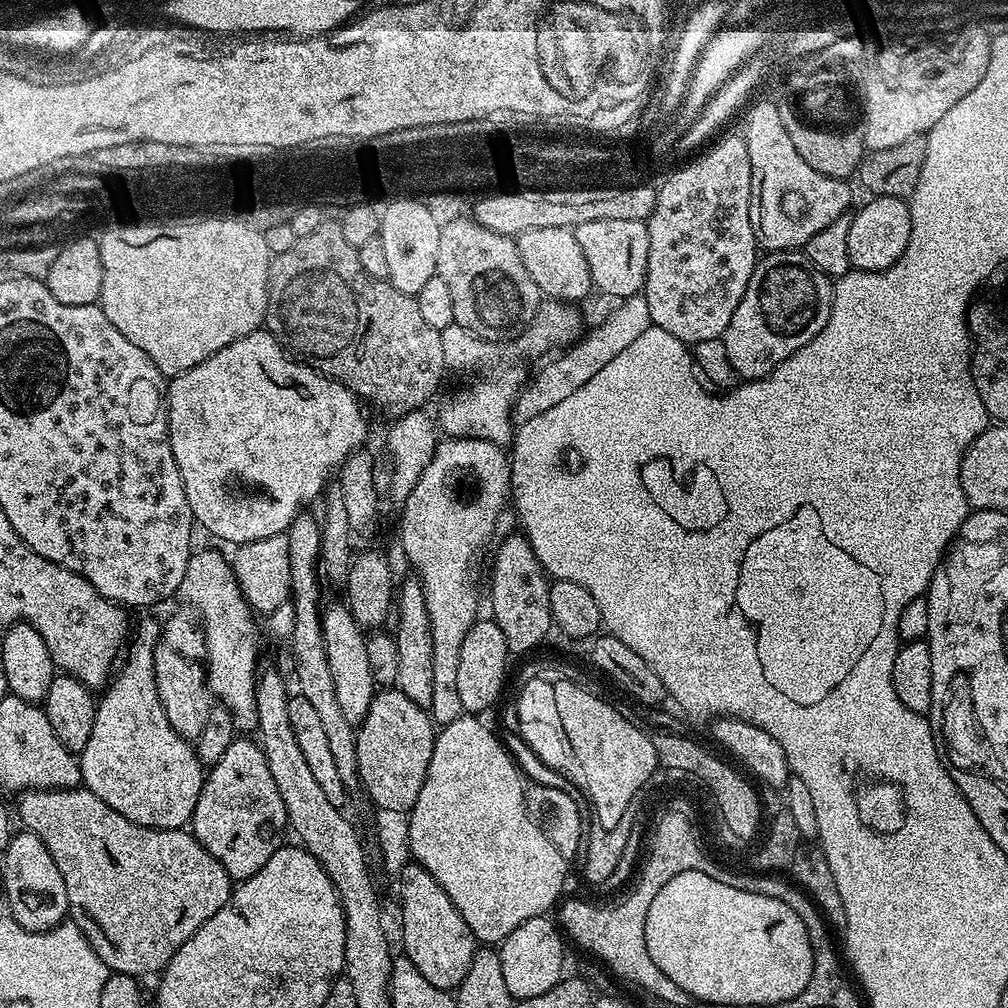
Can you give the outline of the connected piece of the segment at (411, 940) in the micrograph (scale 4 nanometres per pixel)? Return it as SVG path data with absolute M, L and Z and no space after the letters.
M410 862L400 872L400 932L404 935L403 955L434 986L455 990L459 988L462 978L466 978L466 970L470 970L470 962L474 962L474 954L478 947L476 936L466 926L466 918L458 914L454 902L450 902L450 894L434 882L434 878L422 865Z

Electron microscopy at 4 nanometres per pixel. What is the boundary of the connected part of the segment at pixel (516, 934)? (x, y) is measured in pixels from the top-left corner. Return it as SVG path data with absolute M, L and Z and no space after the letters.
M543 915L522 922L518 930L514 930L498 945L506 990L510 990L513 1001L538 998L538 994L546 994L546 990L560 983L565 975L564 944L566 945L566 940L557 921L548 919L552 918Z

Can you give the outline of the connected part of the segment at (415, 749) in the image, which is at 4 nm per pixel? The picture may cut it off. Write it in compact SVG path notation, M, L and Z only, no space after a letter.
M395 686L377 691L376 696L370 702L370 710L366 718L355 729L360 783L363 791L368 791L368 796L373 800L377 809L411 813L414 802L418 802L422 782L426 782L426 770L430 770L430 758L434 754L436 733L437 729L432 723L427 708L418 706L418 702L412 702L410 698L406 698L406 694L399 692Z

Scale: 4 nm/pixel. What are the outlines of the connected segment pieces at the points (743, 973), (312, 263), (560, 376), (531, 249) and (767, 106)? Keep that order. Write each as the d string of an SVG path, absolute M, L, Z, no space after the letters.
M688 872L688 876L676 876L660 896L654 896L654 902L650 902L650 914L646 914L644 923L646 934L646 950L650 950L650 958L658 965L658 970L671 978L677 986L693 1001L701 1000L704 1004L760 1004L760 1000L784 1000L784 996L792 996L792 992L800 992L804 983L808 981L808 968L812 968L812 956L808 956L808 936L804 936L804 928L800 928L800 920L784 908L783 902L778 898L766 898L766 894L754 894L750 890L737 890L736 888L724 888L724 884L716 884L716 880L708 880L708 876L696 876L696 872Z
M325 226L314 231L309 237L297 239L290 250L277 252L271 257L268 266L268 311L266 313L266 328L272 333L272 337L285 348L297 361L303 362L309 368L315 368L317 372L324 376L337 380L342 386L346 386L361 401L373 404L376 408L381 408L384 412L394 412L393 414L403 414L416 409L423 409L427 400L440 388L440 383L444 380L446 365L442 354L442 338L440 332L434 330L422 318L422 313L418 310L418 302L415 296L402 294L388 280L376 280L373 276L368 276L366 270L362 270L360 253L346 238L342 238L342 230L338 226Z
M642 294L627 297L621 308L614 309L590 334L585 333L562 356L544 365L538 374L521 389L513 404L513 421L520 426L527 425L531 418L546 413L553 406L558 406L565 398L570 398L579 387L594 378L606 364L612 362L652 326L649 306Z
M535 228L526 230L515 237L518 258L522 258L522 266L530 273L530 278L540 287L541 293L548 300L580 302L594 285L590 266L586 266L586 254L582 254L582 246L578 246L578 238L572 228Z
M768 100L758 101L744 120L742 135L746 150L750 154L750 222L754 226L757 245L765 253L803 249L810 242L810 238L818 234L818 230L826 230L830 222L845 215L853 207L848 180L835 180L826 174L818 174L818 170L809 166L802 159L802 154L794 150L794 142L790 142L790 134L786 134L786 126L782 126L782 117L779 116L775 103L771 104Z

